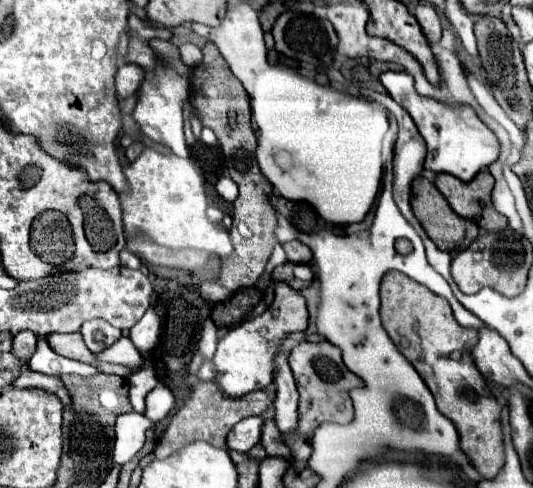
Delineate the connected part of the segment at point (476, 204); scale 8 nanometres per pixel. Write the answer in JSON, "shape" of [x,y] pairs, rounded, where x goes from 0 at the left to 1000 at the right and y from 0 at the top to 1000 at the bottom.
{"shape":[[[917,350],[895,355],[880,375],[839,355],[824,355],[816,367],[816,383],[831,395],[857,441],[891,453],[891,461],[910,473],[944,473],[951,465],[951,449],[932,436],[921,416],[925,379],[929,371]]]}

